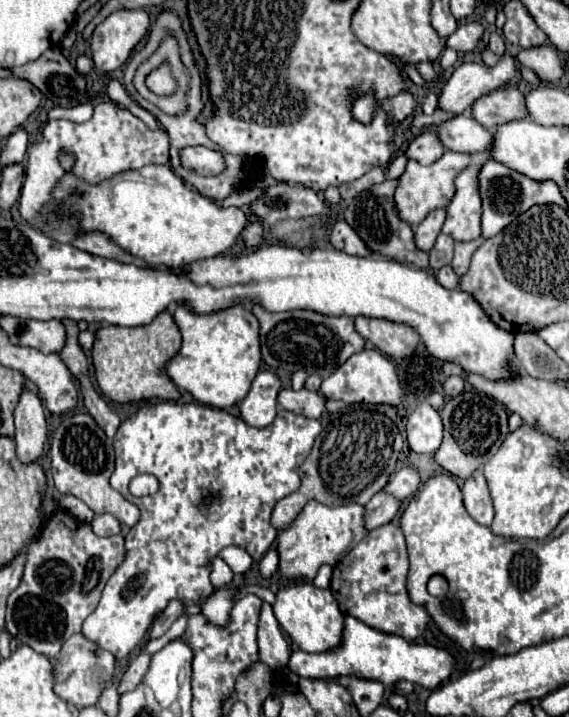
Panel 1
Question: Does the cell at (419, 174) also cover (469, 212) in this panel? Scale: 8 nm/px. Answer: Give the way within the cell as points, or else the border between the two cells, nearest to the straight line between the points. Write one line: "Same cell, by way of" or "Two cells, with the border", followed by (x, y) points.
Two cells, with the border (447, 208), (447, 206), (452, 202), (454, 195), (456, 194), (456, 177), (464, 169), (466, 169), (468, 165), (470, 165), (472, 160), (472, 154)

